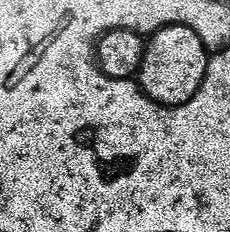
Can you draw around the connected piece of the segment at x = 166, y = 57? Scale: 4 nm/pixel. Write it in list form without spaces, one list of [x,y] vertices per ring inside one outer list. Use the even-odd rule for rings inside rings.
[[[175,24],[164,28],[161,32],[151,33],[144,49],[142,66],[138,77],[139,87],[149,100],[170,107],[190,102],[194,94],[202,86],[206,78],[206,70],[210,59],[207,52],[206,41],[198,38],[194,30],[190,30],[181,24]]]

